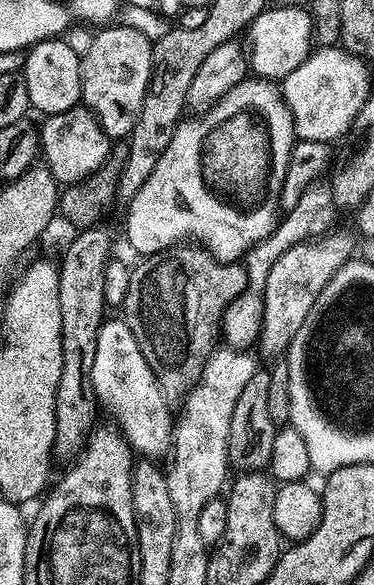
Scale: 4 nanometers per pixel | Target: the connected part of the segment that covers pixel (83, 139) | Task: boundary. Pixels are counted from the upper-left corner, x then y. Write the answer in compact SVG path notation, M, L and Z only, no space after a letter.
M85 106L45 117L40 124L40 154L59 185L75 184L95 172L110 153L111 137Z

